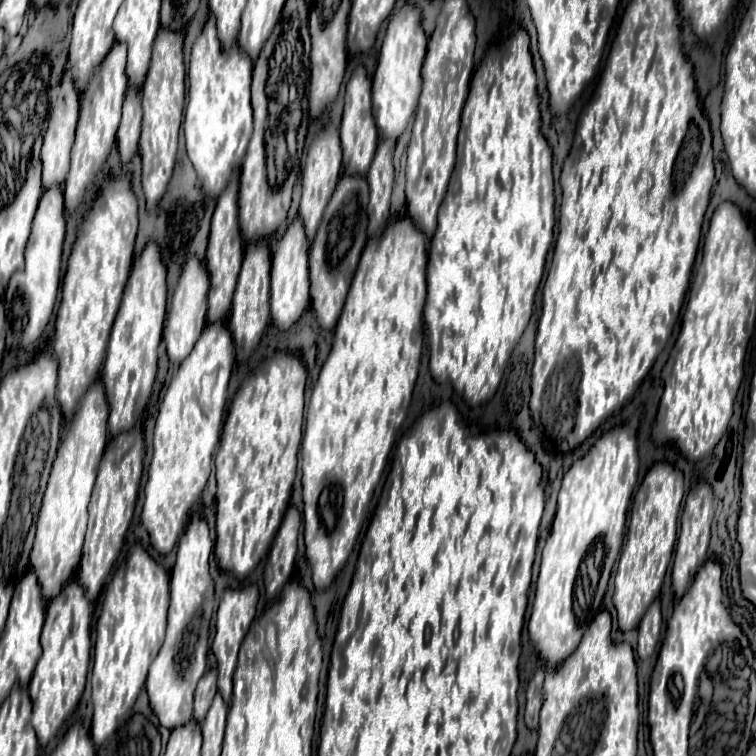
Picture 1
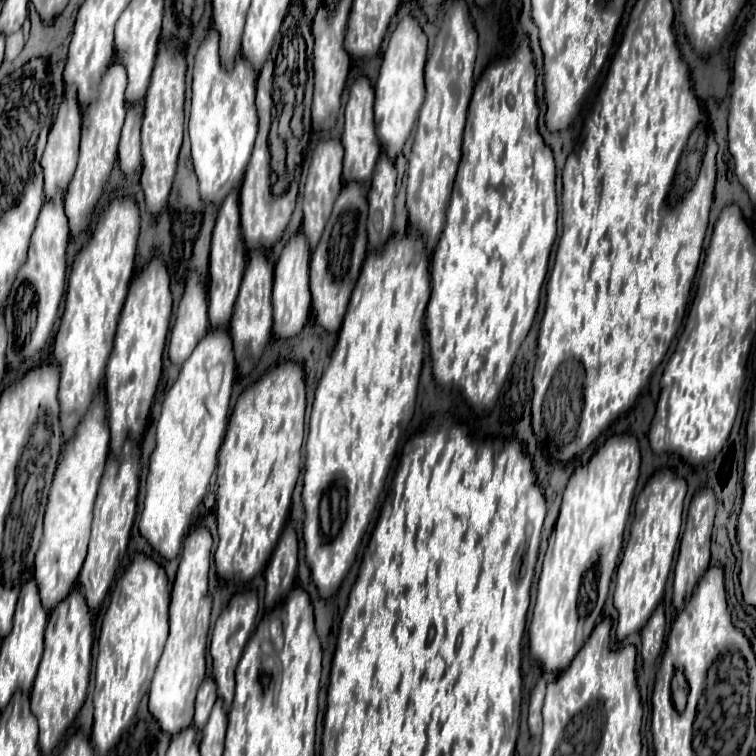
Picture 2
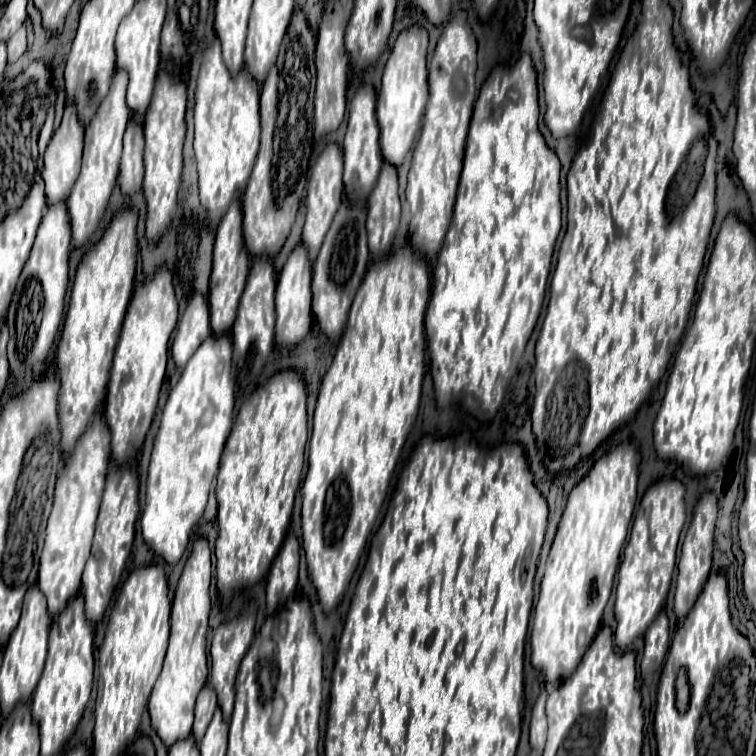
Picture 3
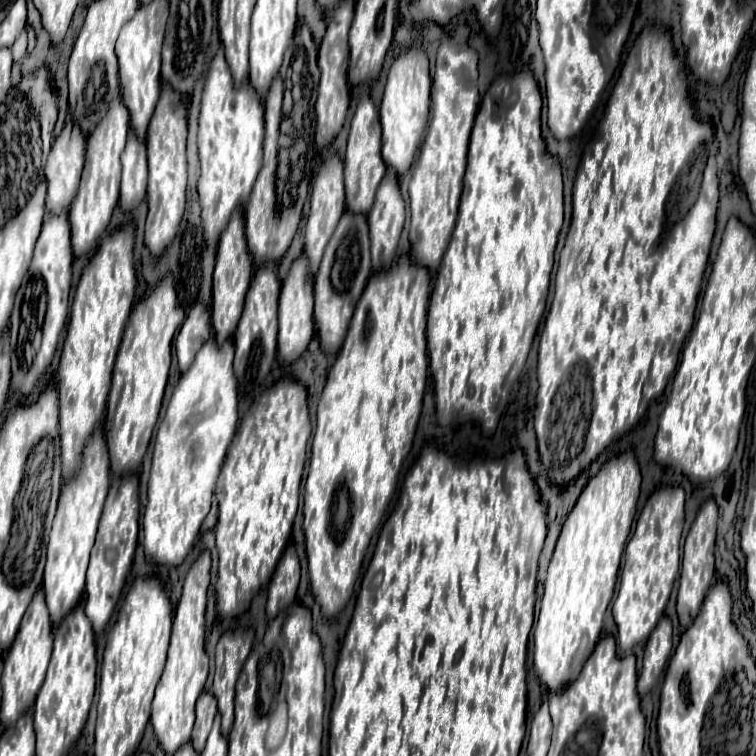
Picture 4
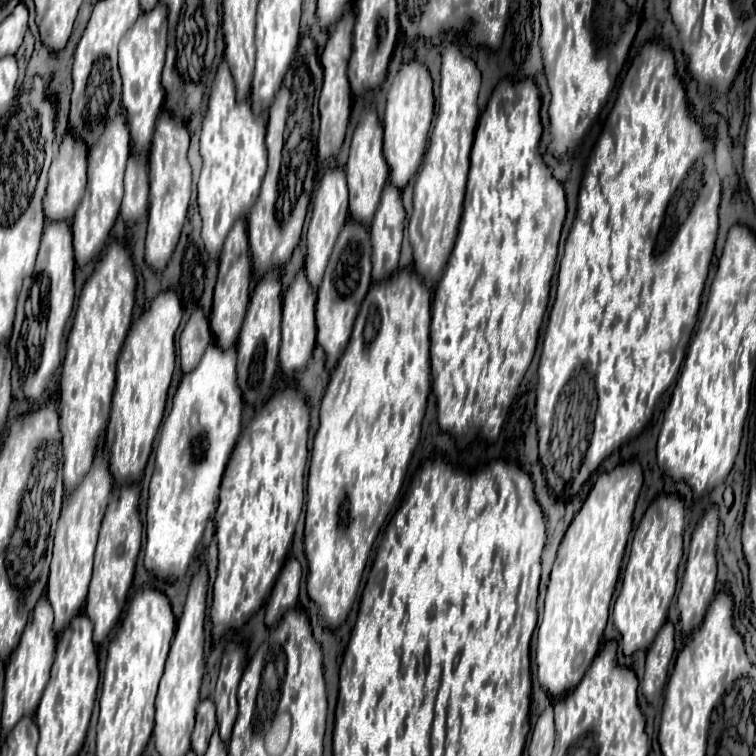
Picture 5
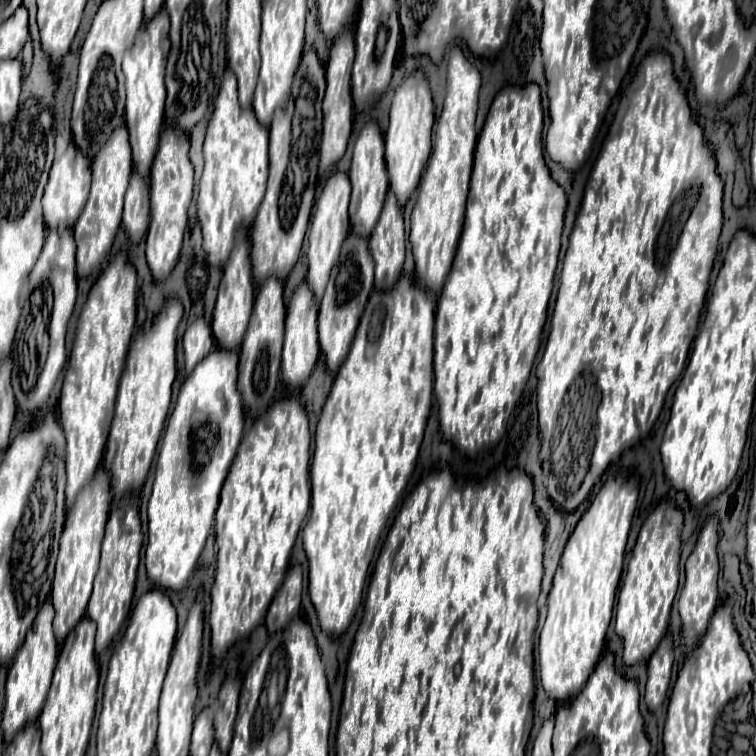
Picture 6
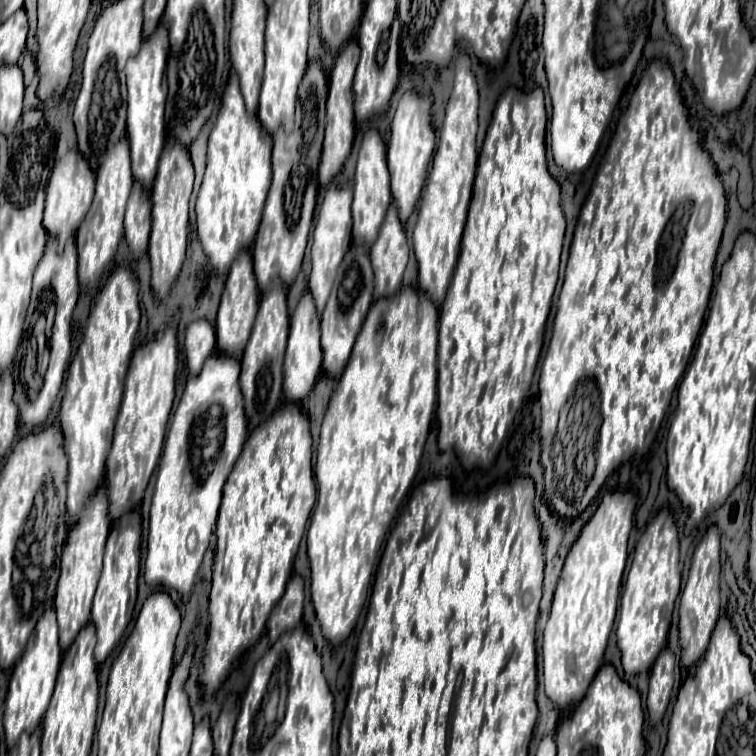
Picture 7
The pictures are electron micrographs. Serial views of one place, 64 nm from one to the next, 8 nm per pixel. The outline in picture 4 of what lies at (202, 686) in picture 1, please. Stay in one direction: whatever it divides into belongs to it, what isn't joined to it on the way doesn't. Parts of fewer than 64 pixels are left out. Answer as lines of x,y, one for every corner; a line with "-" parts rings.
202,692
196,702
196,724
192,732
192,746
196,752
204,750
204,742
212,730
212,722
216,716
216,698
208,692

